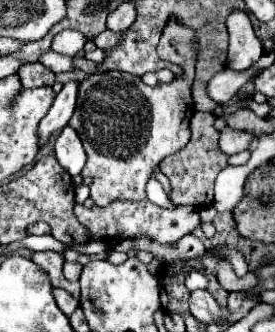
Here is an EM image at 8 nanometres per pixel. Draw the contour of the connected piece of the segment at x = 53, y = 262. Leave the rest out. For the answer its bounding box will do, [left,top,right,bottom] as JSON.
[32,251,80,300]

